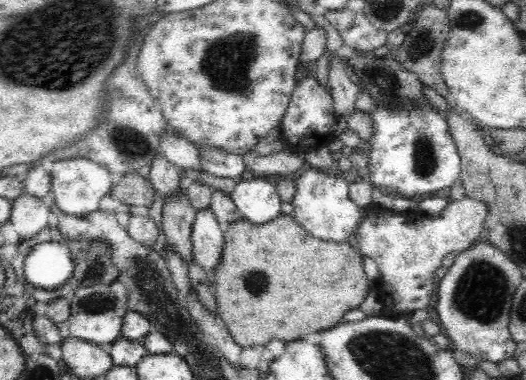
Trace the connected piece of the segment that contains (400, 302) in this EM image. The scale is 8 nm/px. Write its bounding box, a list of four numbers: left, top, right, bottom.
[356,197,486,316]

